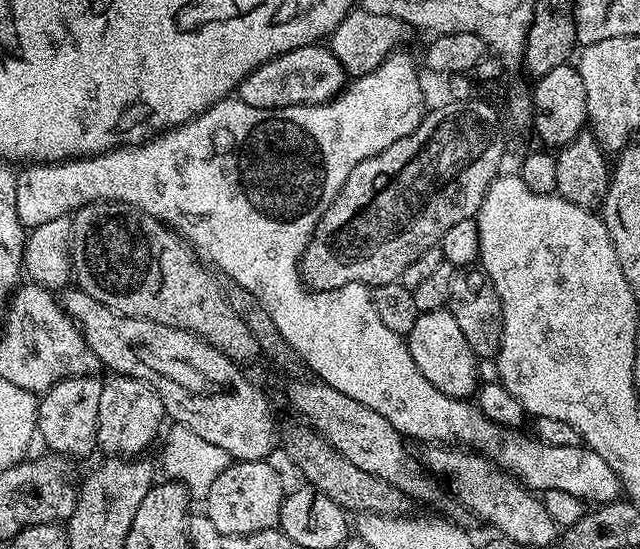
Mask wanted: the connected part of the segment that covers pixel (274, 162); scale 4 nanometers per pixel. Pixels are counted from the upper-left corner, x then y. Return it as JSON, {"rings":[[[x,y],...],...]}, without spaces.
{"rings":[[[397,49],[386,57],[386,61],[382,61],[382,65],[378,65],[378,69],[374,69],[365,75],[355,76],[336,98],[329,100],[327,103],[296,104],[293,107],[264,109],[244,104],[239,97],[229,97],[218,101],[198,117],[180,123],[177,127],[170,127],[167,131],[162,131],[158,135],[153,135],[151,139],[145,139],[139,145],[115,147],[112,151],[101,151],[98,155],[85,155],[82,159],[66,159],[62,163],[33,163],[25,166],[16,176],[18,217],[25,228],[31,229],[38,225],[46,225],[46,221],[71,216],[81,207],[91,203],[125,203],[131,207],[136,207],[142,213],[146,213],[171,227],[177,235],[191,244],[201,260],[211,264],[220,275],[232,277],[238,285],[242,285],[242,288],[252,293],[262,306],[269,311],[271,320],[278,327],[278,331],[282,333],[282,337],[289,342],[301,364],[305,368],[309,367],[316,374],[313,376],[319,382],[338,389],[338,393],[346,393],[346,397],[354,397],[354,401],[362,401],[362,405],[370,405],[370,409],[374,409],[374,413],[382,413],[382,417],[386,417],[386,421],[390,421],[390,425],[394,425],[394,429],[409,440],[421,439],[424,445],[463,445],[465,448],[475,449],[482,455],[487,456],[488,459],[495,461],[501,471],[522,481],[525,487],[536,493],[560,490],[562,493],[583,500],[588,505],[617,502],[622,495],[620,478],[614,473],[614,469],[610,469],[610,465],[606,465],[606,461],[602,461],[602,457],[598,457],[598,453],[594,453],[589,447],[563,448],[560,445],[537,441],[532,437],[527,439],[526,436],[519,435],[521,432],[516,429],[509,430],[505,434],[498,424],[490,421],[490,417],[486,417],[486,413],[480,411],[475,402],[446,397],[446,393],[434,389],[434,385],[430,385],[430,381],[426,381],[426,377],[422,377],[418,365],[414,365],[414,357],[410,357],[410,349],[405,336],[394,333],[394,329],[386,329],[386,325],[382,325],[382,320],[378,317],[378,309],[374,309],[372,287],[369,284],[348,284],[333,291],[314,291],[309,290],[301,279],[300,259],[303,257],[304,250],[307,249],[308,242],[311,241],[312,234],[315,233],[320,219],[330,209],[331,203],[339,197],[339,191],[346,185],[350,171],[363,159],[369,159],[378,153],[382,153],[382,149],[394,145],[394,141],[414,133],[414,129],[418,129],[418,125],[424,120],[425,114],[424,91],[420,88],[420,79],[416,76],[415,69],[412,68],[412,59],[404,52],[404,49]]]}

